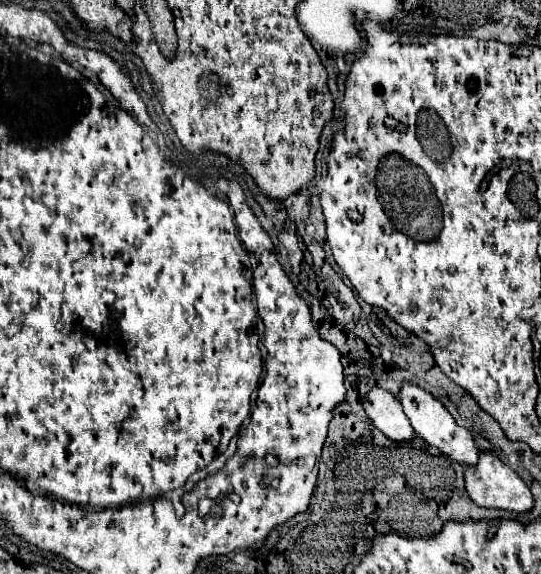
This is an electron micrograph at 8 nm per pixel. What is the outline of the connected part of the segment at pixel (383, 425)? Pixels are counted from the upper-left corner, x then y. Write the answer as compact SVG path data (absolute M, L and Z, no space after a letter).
M379 387L371 389L365 397L365 411L373 425L391 441L411 441L415 437L401 403L393 397L393 393Z

